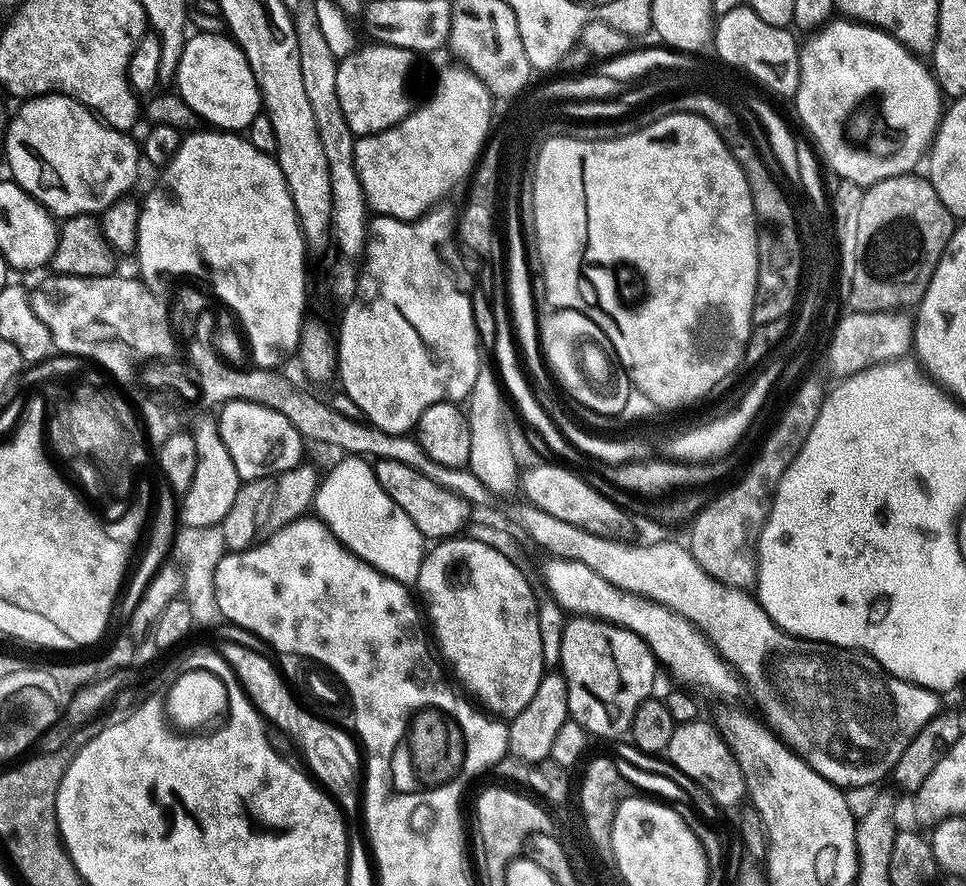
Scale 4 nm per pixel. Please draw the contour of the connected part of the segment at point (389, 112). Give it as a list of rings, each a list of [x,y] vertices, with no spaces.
[[[368,42],[368,45],[357,47],[349,56],[338,63],[338,102],[342,102],[342,114],[346,114],[346,122],[353,136],[373,136],[387,128],[394,127],[408,117],[408,75],[412,72],[414,53],[405,48]]]

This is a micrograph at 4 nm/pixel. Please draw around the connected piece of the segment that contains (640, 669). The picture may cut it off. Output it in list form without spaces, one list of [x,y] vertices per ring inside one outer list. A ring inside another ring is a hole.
[[[590,616],[571,617],[564,633],[560,636],[560,665],[568,691],[568,714],[578,721],[593,737],[614,736],[620,738],[631,729],[634,710],[653,695],[652,687],[656,684],[658,665],[656,656],[648,648],[647,642],[638,634],[607,620],[593,620]]]

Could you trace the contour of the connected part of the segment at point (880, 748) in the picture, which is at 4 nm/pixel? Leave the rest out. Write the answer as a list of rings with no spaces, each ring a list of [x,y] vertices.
[[[519,502],[512,508],[512,520],[533,540],[536,544],[541,544],[552,558],[562,560],[577,560],[586,566],[590,566],[590,570],[594,570],[594,574],[602,574],[602,578],[606,578],[606,582],[614,582],[614,586],[618,586],[627,592],[633,592],[639,596],[646,597],[647,600],[658,602],[662,606],[666,606],[670,610],[674,610],[678,614],[682,614],[682,618],[686,618],[704,633],[704,637],[712,643],[716,653],[728,663],[728,667],[736,673],[737,677],[752,691],[752,696],[756,699],[756,704],[760,707],[759,715],[766,721],[768,728],[776,733],[797,756],[801,756],[809,766],[818,774],[822,774],[822,778],[826,778],[835,788],[841,790],[849,790],[848,788],[868,788],[871,784],[879,782],[883,776],[887,777],[892,771],[892,767],[898,762],[898,758],[902,758],[902,750],[906,750],[910,746],[912,739],[918,734],[918,730],[922,730],[922,726],[926,726],[926,722],[930,722],[930,718],[934,718],[936,713],[941,711],[941,697],[935,692],[931,692],[928,688],[923,688],[917,684],[911,684],[905,680],[899,680],[897,676],[888,675],[887,670],[880,665],[873,656],[857,655],[855,651],[847,648],[835,648],[833,644],[824,644],[820,640],[804,640],[801,636],[791,636],[789,632],[783,632],[775,622],[773,622],[766,614],[766,610],[761,606],[759,599],[751,591],[745,590],[743,587],[723,584],[722,581],[715,580],[706,572],[692,557],[692,553],[682,543],[675,544],[672,540],[660,540],[657,544],[624,544],[623,539],[609,538],[599,536],[598,534],[590,534],[586,530],[582,530],[578,526],[570,526],[570,522],[562,522],[562,518],[554,518],[554,514],[546,514],[546,510],[542,510],[538,506],[527,502]]]

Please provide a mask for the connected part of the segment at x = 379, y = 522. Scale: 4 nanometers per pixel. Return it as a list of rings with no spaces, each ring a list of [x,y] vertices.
[[[345,455],[325,476],[323,473],[316,489],[314,512],[358,558],[362,558],[382,574],[394,578],[399,584],[415,585],[426,555],[426,538],[418,530],[418,526],[414,526],[414,522],[410,522],[406,510],[402,510],[402,506],[394,503],[390,494],[386,494],[386,490],[382,490],[376,477],[376,469],[367,459]]]

